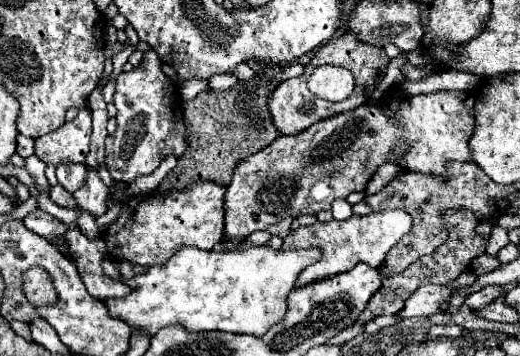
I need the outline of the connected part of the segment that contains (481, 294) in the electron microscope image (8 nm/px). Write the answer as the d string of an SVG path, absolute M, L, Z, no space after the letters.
M490 284L490 286L484 286L482 290L478 290L478 292L470 294L470 296L466 298L466 304L468 304L470 308L484 308L484 306L486 306L486 304L490 304L494 298L500 298L500 296L502 296L502 292L504 292L504 288L502 288L502 286Z

